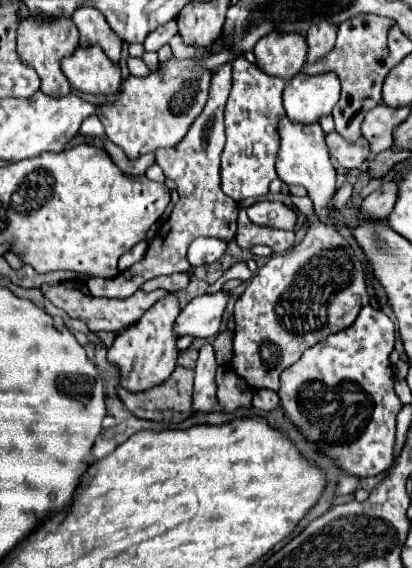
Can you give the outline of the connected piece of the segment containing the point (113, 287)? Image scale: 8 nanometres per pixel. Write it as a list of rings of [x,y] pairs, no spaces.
[[[226,63],[214,71],[210,97],[204,107],[204,113],[194,121],[194,125],[190,127],[186,137],[178,145],[174,145],[170,149],[158,149],[154,153],[156,163],[162,167],[164,175],[170,177],[178,185],[180,201],[176,203],[170,219],[166,223],[162,223],[162,227],[160,227],[162,233],[158,233],[154,237],[154,241],[148,245],[148,251],[140,263],[122,271],[112,281],[88,279],[88,289],[96,297],[118,297],[118,299],[130,297],[148,279],[188,271],[190,263],[186,261],[186,251],[196,237],[216,237],[216,239],[224,239],[226,243],[230,243],[234,239],[238,205],[234,199],[230,199],[222,193],[220,169],[218,169],[220,155],[224,149],[224,139],[226,139],[224,129],[222,129],[222,109],[226,105],[230,85],[232,85],[230,63]]]

